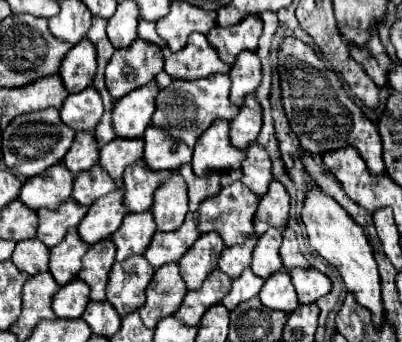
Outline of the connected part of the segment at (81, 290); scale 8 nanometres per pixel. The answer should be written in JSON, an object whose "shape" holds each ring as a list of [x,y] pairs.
{"shape":[[[74,279],[68,287],[60,287],[60,291],[52,299],[52,309],[60,319],[78,319],[82,317],[88,305],[90,289],[84,281]]]}

